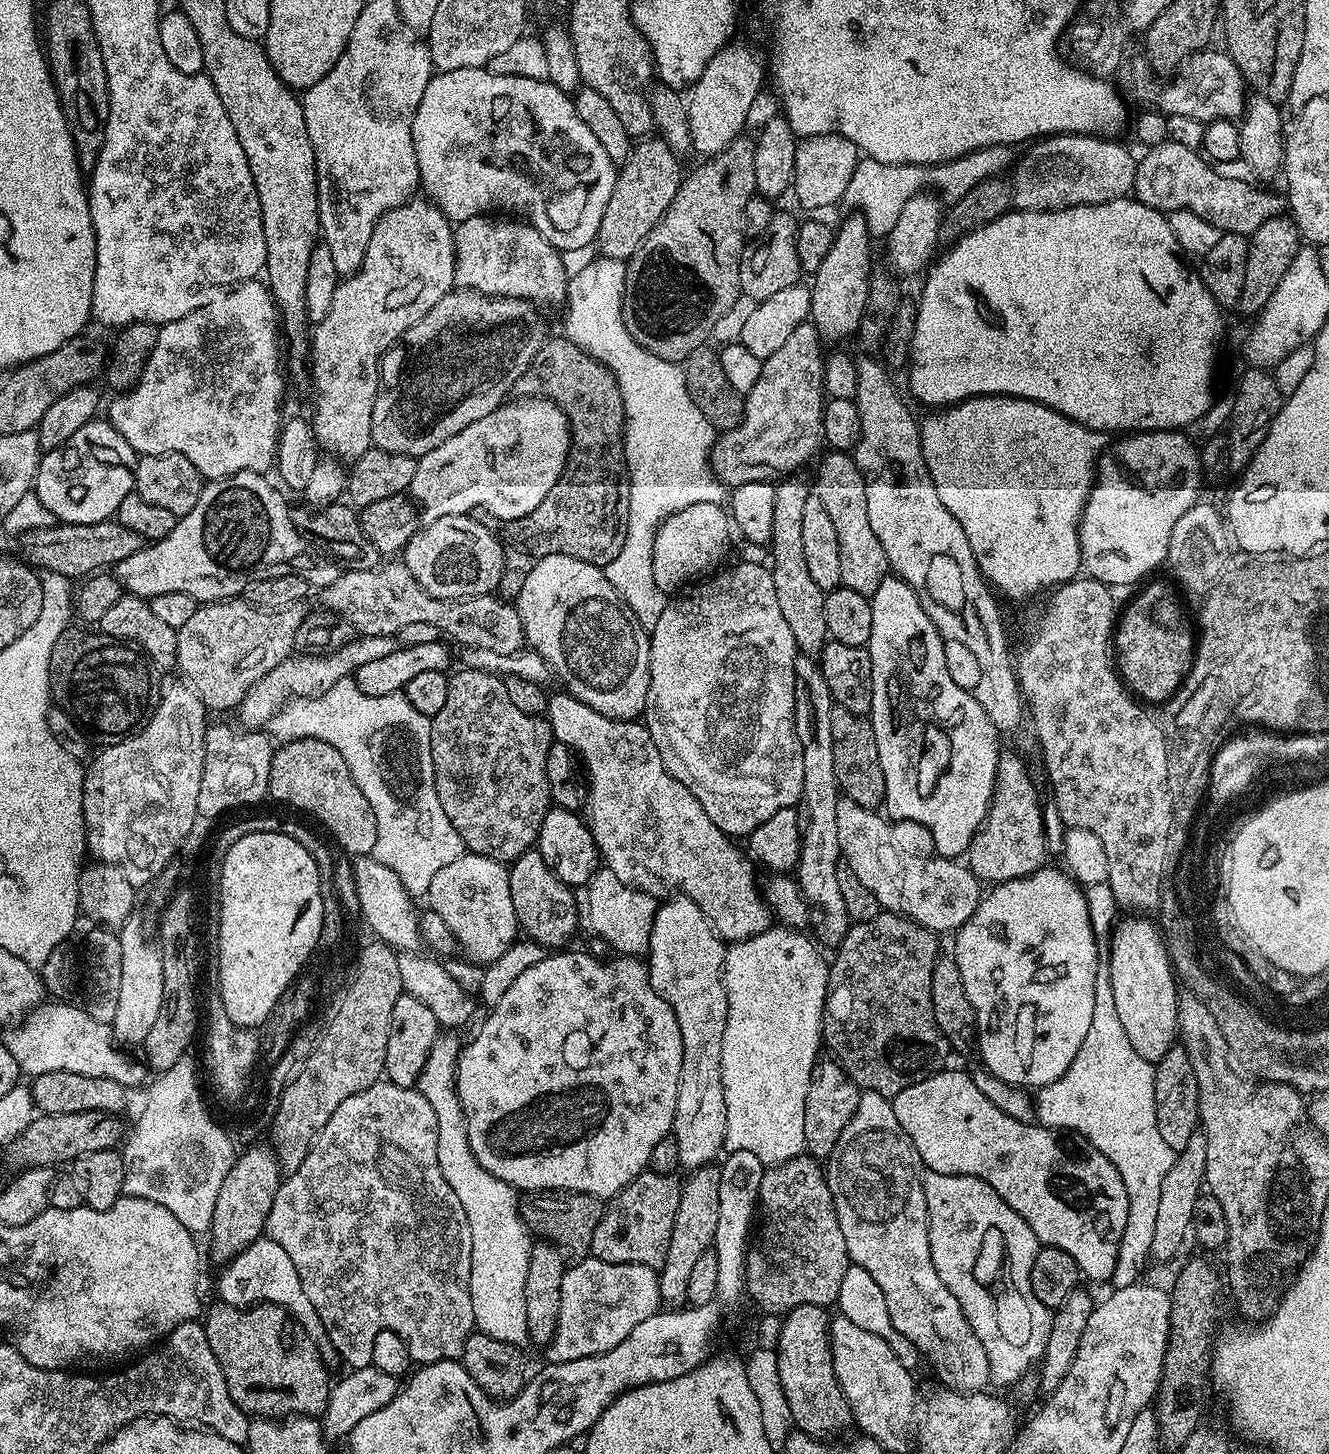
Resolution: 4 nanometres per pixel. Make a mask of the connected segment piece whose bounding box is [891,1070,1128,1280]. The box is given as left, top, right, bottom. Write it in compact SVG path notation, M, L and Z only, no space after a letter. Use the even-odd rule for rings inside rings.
M941 1070L934 1073L933 1076L927 1076L924 1080L906 1086L897 1096L891 1097L894 1118L898 1118L898 1126L902 1126L902 1130L906 1130L910 1142L914 1142L914 1150L920 1155L921 1165L929 1172L937 1172L947 1176L973 1176L979 1180L985 1180L1024 1219L1026 1226L1030 1226L1030 1230L1034 1230L1036 1239L1040 1241L1041 1245L1064 1250L1066 1254L1070 1254L1070 1258L1074 1258L1074 1262L1085 1277L1089 1276L1092 1280L1108 1280L1112 1276L1113 1279L1118 1268L1120 1243L1122 1242L1122 1234L1126 1230L1126 1218L1128 1217L1126 1186L1122 1182L1122 1174L1118 1174L1114 1162L1110 1162L1110 1158L1102 1155L1097 1148L1091 1146L1079 1148L1078 1145L1071 1144L1068 1140L1060 1140L1061 1133L1059 1131L1043 1127L1036 1122L1023 1124L1021 1121L1016 1121L1014 1117L1003 1113L998 1106L994 1106L989 1098L986 1098L982 1091L978 1090L967 1071L965 1073L948 1071Z

